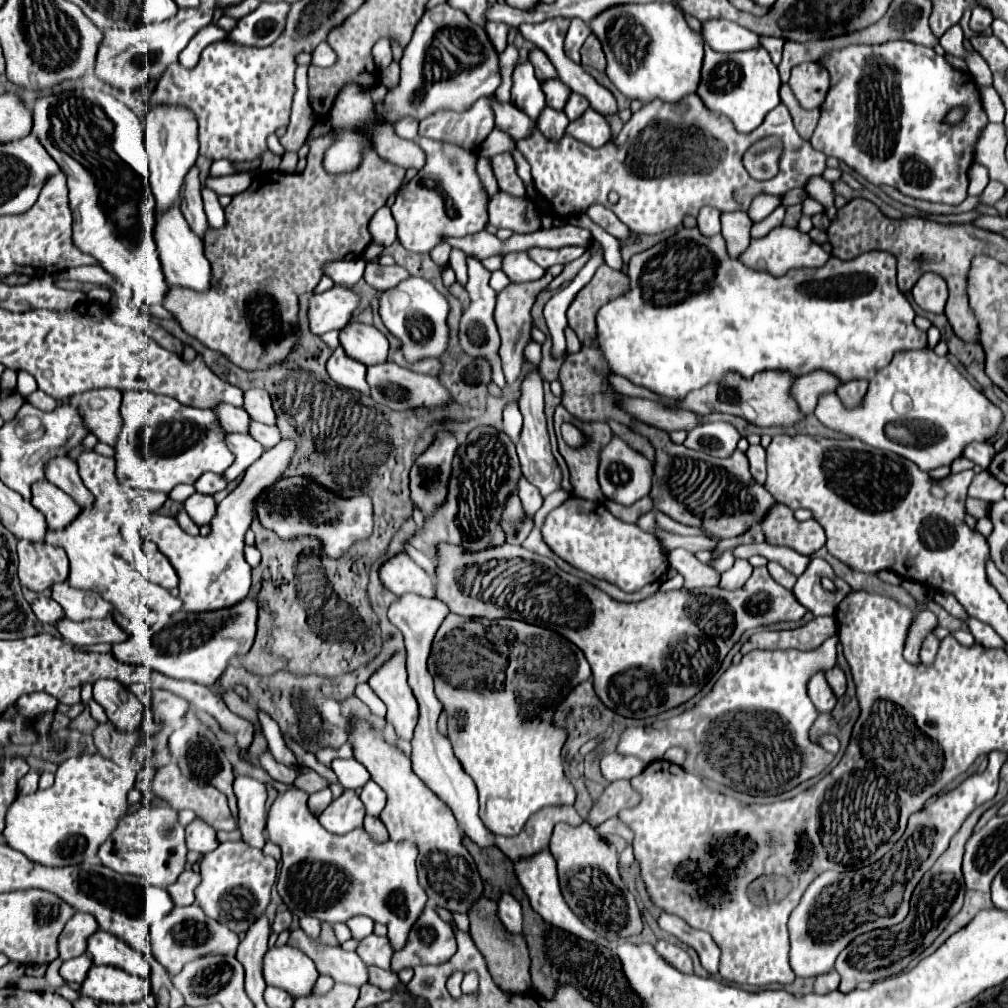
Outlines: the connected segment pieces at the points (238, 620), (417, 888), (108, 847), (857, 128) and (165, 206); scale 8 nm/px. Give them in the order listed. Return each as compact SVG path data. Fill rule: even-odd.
M250 596L234 606L212 612L180 610L172 614L168 624L160 632L156 632L150 640L138 636L128 638L126 642L114 644L112 654L122 662L144 664L170 678L192 680L204 686L212 686L226 670L230 658L244 656L250 652L256 638L256 624L258 624L258 600Z
M304 790L282 792L268 810L268 836L282 848L278 894L296 916L314 916L320 922L346 922L352 916L368 916L388 928L394 950L406 944L410 926L426 906L426 892L418 882L414 842L376 842L364 828L348 834L328 832L308 808Z
M170 806L140 808L128 814L98 850L98 858L104 866L110 866L118 874L132 874L144 878L148 886L164 890L184 872L186 854L188 848L184 840L184 826L178 822L178 810Z
M884 42L880 46L848 46L848 48L842 48L842 50L836 50L832 52L828 58L824 58L820 62L828 72L830 72L830 78L832 78L832 84L830 84L830 90L828 90L828 96L824 100L824 104L820 106L820 122L812 134L812 146L820 152L824 152L826 156L834 156L838 160L844 160L852 170L856 170L862 178L866 178L870 184L886 184L886 186L892 186L896 190L900 190L902 194L910 196L910 198L920 198L920 200L928 200L928 202L940 202L940 204L960 204L968 194L966 194L966 188L968 188L968 168L974 160L974 142L980 134L980 130L986 126L986 114L984 110L980 108L980 102L978 102L978 94L976 94L976 84L972 82L972 78L956 68L952 68L944 56L938 56L932 48L928 46L920 46L920 44L910 44L910 42ZM954 106L968 106L968 112L966 112L966 118L962 124L944 124L944 116L954 108Z
M180 106L150 108L142 120L146 130L146 150L152 172L150 182L152 192L156 196L156 214L162 216L168 210L180 206L180 190L184 186L184 178L198 158L198 126L190 110L182 110Z

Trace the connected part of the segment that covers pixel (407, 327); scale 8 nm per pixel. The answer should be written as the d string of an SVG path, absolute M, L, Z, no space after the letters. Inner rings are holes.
M408 278L400 282L394 290L386 290L380 296L380 316L384 326L392 336L400 340L400 352L404 358L414 364L424 358L440 358L448 350L450 342L450 326L448 326L450 304L448 298L434 288L434 284L426 278Z

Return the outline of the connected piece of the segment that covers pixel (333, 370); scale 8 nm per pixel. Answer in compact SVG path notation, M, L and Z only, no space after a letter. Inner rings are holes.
M340 346L334 350L334 354L328 360L328 374L340 386L346 386L370 396L370 386L366 382L366 366L362 366L360 362L354 362L352 358L346 358Z

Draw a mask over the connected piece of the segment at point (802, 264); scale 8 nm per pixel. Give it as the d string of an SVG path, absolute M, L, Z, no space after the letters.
M778 226L768 236L760 238L760 240L752 240L750 248L746 250L746 254L742 254L740 260L750 268L758 268L758 270L766 270L774 276L782 276L790 268L820 268L826 264L828 258L830 258L830 254L824 252L824 248L820 244L810 240L808 234L800 232L798 228Z

